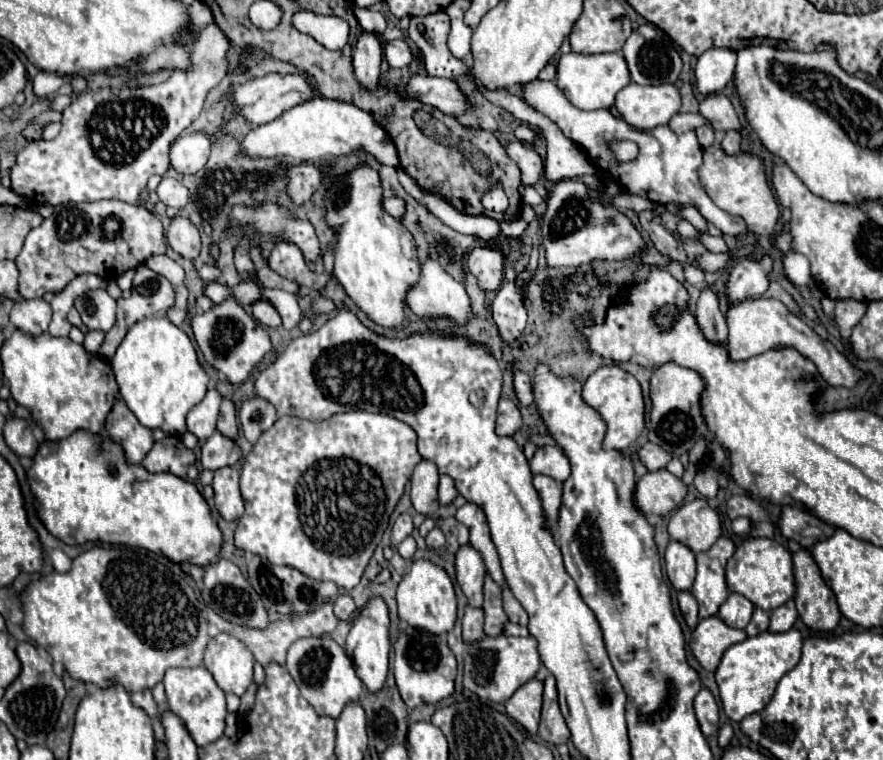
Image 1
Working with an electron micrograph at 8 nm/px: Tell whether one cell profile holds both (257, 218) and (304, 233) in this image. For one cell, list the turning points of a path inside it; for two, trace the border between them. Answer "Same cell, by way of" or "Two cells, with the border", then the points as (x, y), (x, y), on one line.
Same cell, by way of (305, 230)

